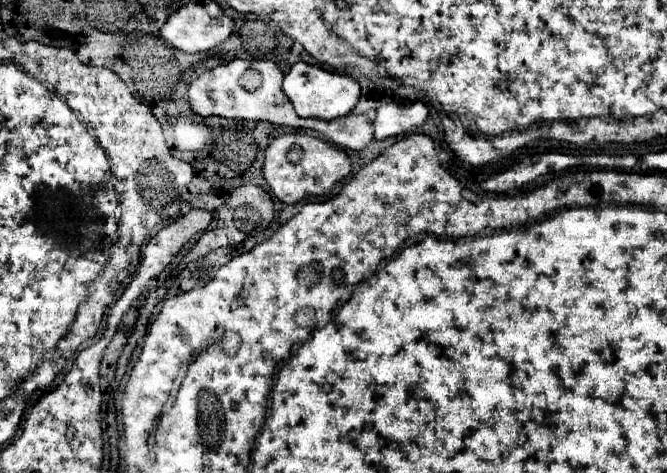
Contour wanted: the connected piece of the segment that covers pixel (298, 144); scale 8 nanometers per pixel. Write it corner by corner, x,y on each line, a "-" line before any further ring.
284,134
276,136
266,150
264,178
272,188
274,196
284,204
298,204
308,196
326,196
332,192
336,182
342,182
350,172
350,160
342,148
336,148
310,134

